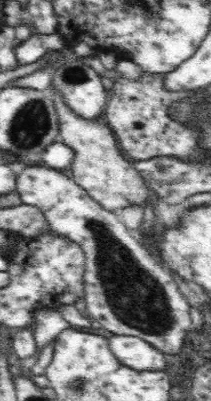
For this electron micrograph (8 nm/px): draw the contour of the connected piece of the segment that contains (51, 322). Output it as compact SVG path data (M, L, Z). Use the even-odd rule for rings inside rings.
M40 309L36 313L36 322L32 326L32 337L37 356L44 355L45 349L55 340L56 336L71 325L59 310L56 309Z

